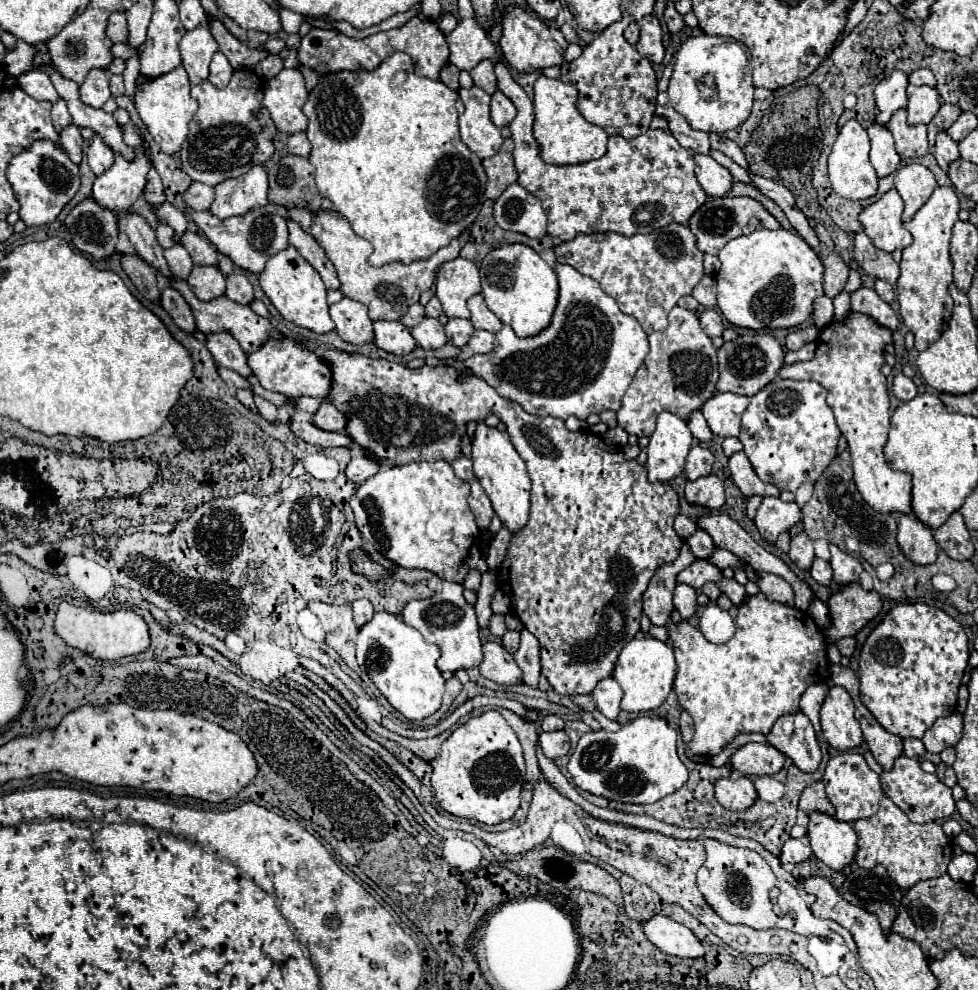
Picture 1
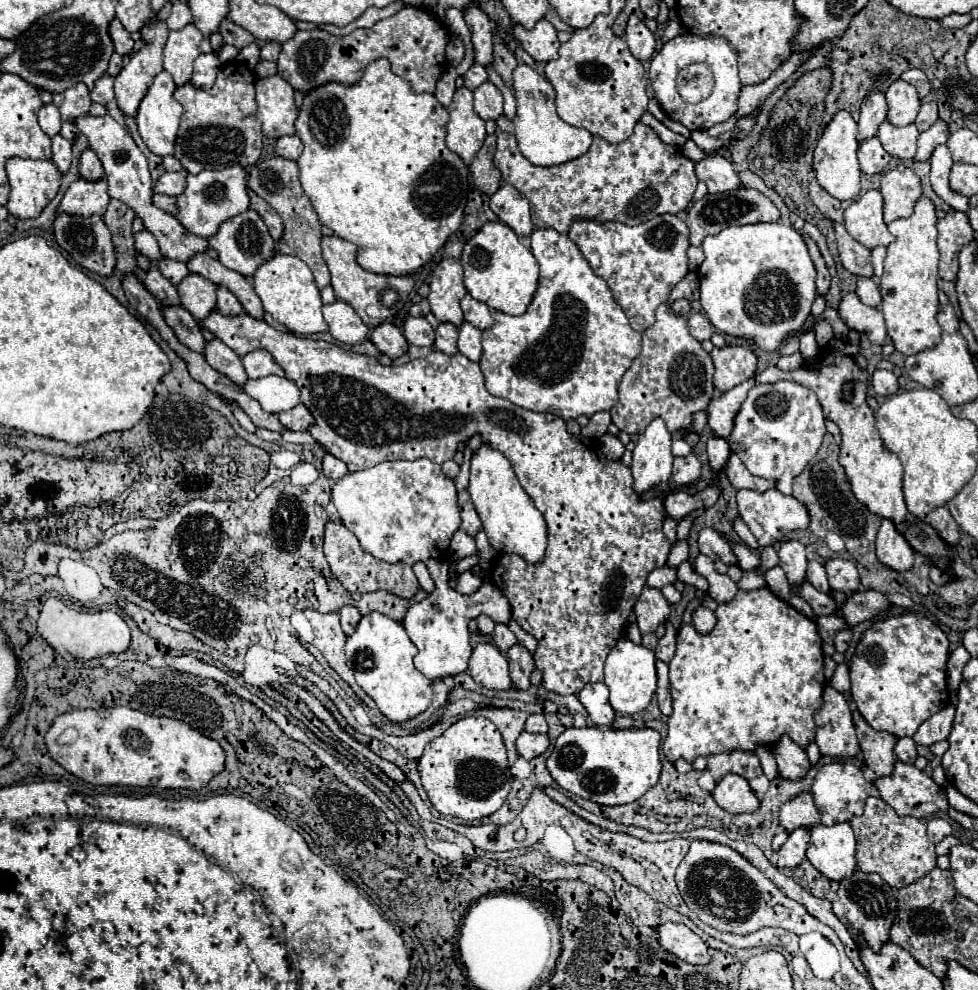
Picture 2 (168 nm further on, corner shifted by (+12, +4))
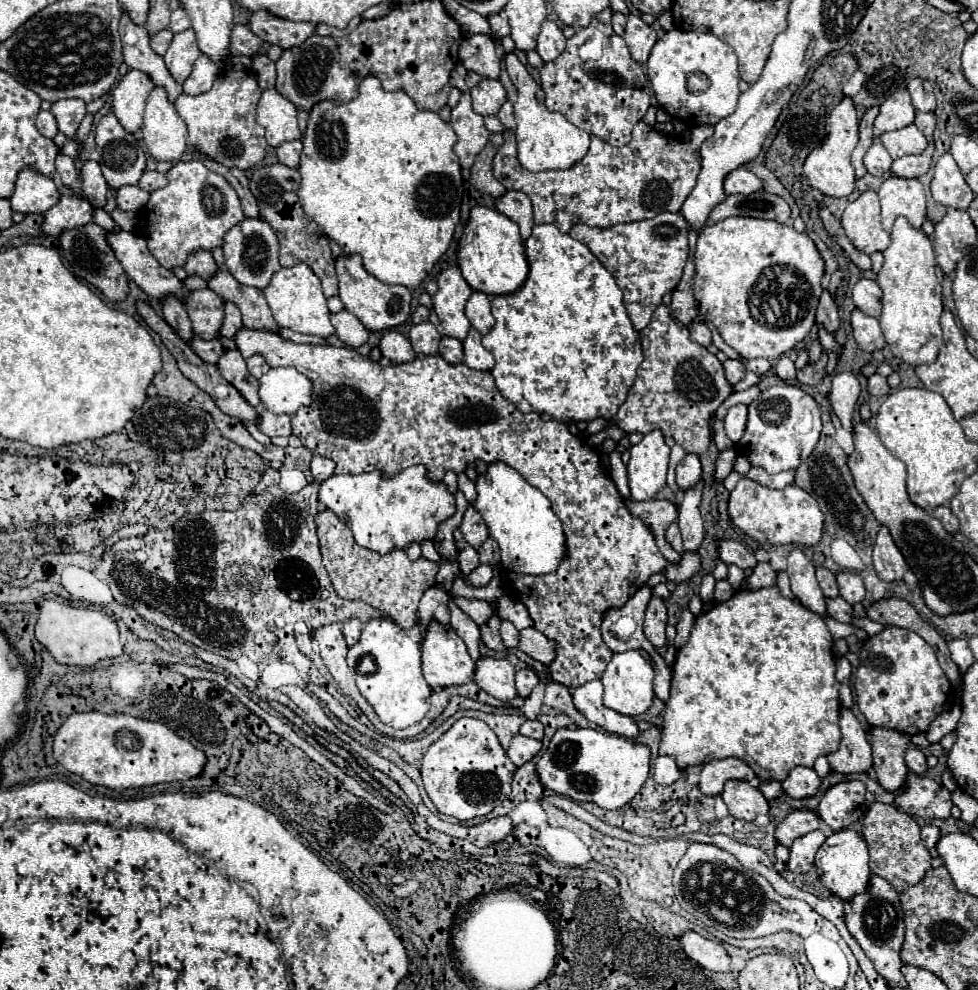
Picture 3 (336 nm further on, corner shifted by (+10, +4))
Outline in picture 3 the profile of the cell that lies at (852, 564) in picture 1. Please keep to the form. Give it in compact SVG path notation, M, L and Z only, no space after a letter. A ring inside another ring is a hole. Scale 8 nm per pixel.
M842 570L842 572L836 574L836 582L838 582L840 596L846 602L856 604L856 602L862 602L864 600L864 582L862 582L862 578L856 572Z

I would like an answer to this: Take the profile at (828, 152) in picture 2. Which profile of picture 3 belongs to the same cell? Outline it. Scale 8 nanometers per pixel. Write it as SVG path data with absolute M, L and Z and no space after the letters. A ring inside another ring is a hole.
M844 98L828 116L826 120L826 138L824 142L814 148L806 162L804 162L804 174L810 182L810 186L814 186L816 190L820 190L826 196L850 196L854 192L854 182L856 182L856 174L854 168L850 164L850 154L858 144L858 118L856 118L856 110L852 106L850 98Z

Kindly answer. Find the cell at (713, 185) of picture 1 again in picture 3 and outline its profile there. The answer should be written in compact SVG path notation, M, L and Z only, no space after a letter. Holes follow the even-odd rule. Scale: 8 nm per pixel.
M740 166L732 170L724 180L724 192L726 194L750 194L762 188L762 182L752 174L748 168Z

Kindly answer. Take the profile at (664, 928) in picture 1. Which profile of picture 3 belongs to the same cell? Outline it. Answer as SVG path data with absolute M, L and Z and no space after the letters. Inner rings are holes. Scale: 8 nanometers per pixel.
M692 930L684 932L680 936L680 946L690 960L698 962L706 970L714 970L714 972L730 970L730 958L728 958L726 950L720 944L700 936L698 932L692 932Z

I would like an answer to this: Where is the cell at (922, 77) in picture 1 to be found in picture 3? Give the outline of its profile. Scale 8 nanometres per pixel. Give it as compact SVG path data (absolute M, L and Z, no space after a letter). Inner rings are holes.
M914 78L908 84L908 92L912 96L912 104L920 112L932 112L936 108L936 98L932 92L932 86L924 78Z

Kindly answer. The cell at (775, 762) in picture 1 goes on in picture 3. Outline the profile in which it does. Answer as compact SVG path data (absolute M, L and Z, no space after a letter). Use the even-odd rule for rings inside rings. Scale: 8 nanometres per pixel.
M724 758L708 762L700 772L700 790L706 796L716 796L722 792L726 780L746 780L756 782L756 772L740 758Z

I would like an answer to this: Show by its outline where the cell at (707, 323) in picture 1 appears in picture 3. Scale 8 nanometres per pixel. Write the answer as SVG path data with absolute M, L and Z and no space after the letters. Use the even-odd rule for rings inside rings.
M694 322L690 324L690 338L700 344L700 346L708 346L712 342L712 334L710 328L704 322Z

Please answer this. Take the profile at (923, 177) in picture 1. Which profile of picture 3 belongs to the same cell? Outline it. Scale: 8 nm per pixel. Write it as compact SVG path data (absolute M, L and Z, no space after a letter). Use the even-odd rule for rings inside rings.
M888 176L882 182L878 196L882 204L882 224L886 232L892 230L892 224L898 216L908 218L914 228L922 226L926 218L926 200L924 188L918 178Z

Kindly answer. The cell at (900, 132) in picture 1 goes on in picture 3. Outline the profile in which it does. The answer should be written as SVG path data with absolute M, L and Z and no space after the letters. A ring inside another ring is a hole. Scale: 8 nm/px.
M914 124L894 130L894 132L884 132L880 136L880 142L890 152L892 158L902 158L906 154L918 154L928 144L926 136Z

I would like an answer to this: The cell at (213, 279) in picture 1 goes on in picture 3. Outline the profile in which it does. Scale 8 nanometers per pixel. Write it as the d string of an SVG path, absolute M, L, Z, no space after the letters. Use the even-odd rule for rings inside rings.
M210 288L192 290L186 296L184 306L190 316L194 332L202 338L216 338L222 326L222 312L224 312L222 298Z

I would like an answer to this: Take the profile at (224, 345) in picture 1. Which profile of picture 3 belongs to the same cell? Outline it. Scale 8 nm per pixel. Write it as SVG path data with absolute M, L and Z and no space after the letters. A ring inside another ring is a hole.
M224 350L224 354L220 356L216 366L218 366L222 378L226 378L232 386L236 386L252 406L260 404L258 380L248 372L246 360L242 358L242 354L238 350Z

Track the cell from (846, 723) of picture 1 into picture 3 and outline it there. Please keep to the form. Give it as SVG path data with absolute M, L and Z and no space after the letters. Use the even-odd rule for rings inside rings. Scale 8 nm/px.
M840 708L840 746L836 752L830 752L826 758L832 770L842 774L866 772L872 766L872 750L866 738L866 732L860 720L850 708Z

